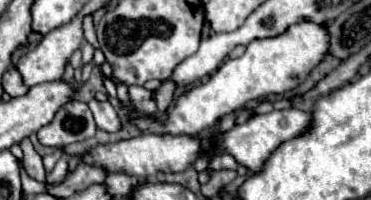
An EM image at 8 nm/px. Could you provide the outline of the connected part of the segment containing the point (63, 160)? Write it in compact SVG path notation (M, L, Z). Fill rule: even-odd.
M63 153L61 158L56 163L54 169L47 173L47 177L45 179L46 183L61 183L61 181L63 181L68 171L69 158L70 155Z

